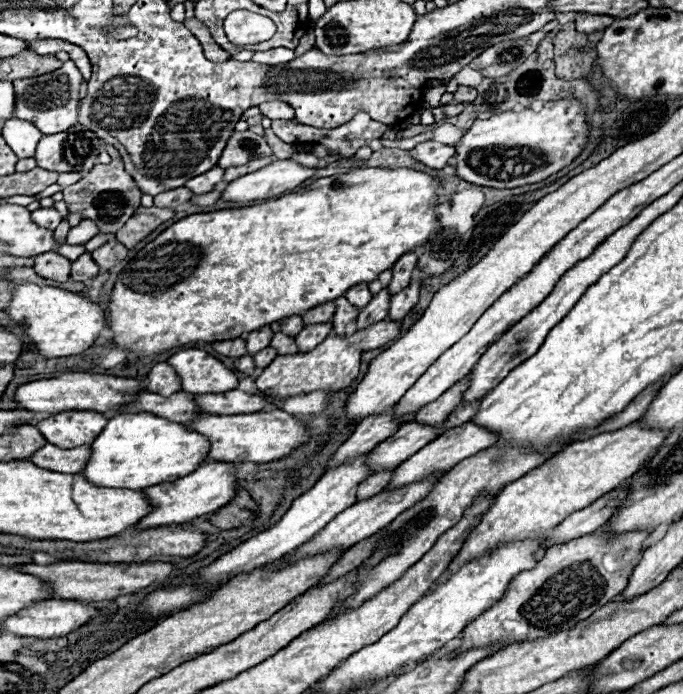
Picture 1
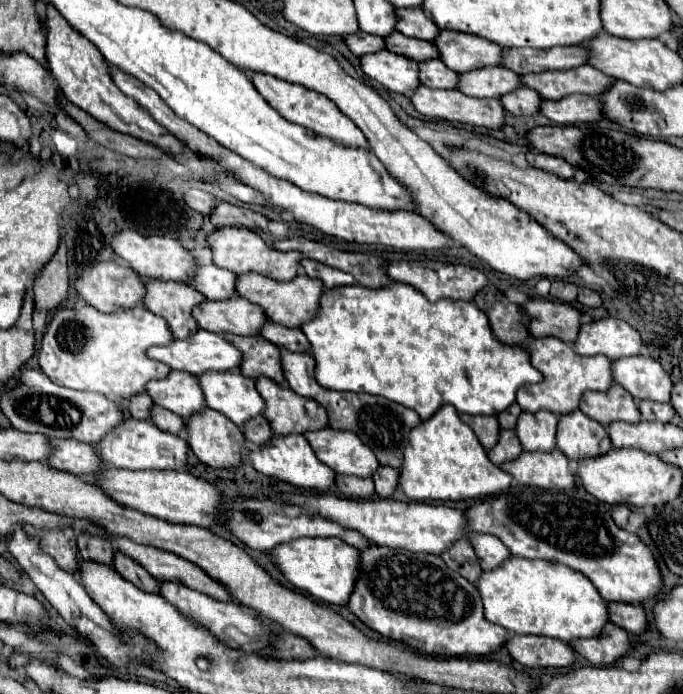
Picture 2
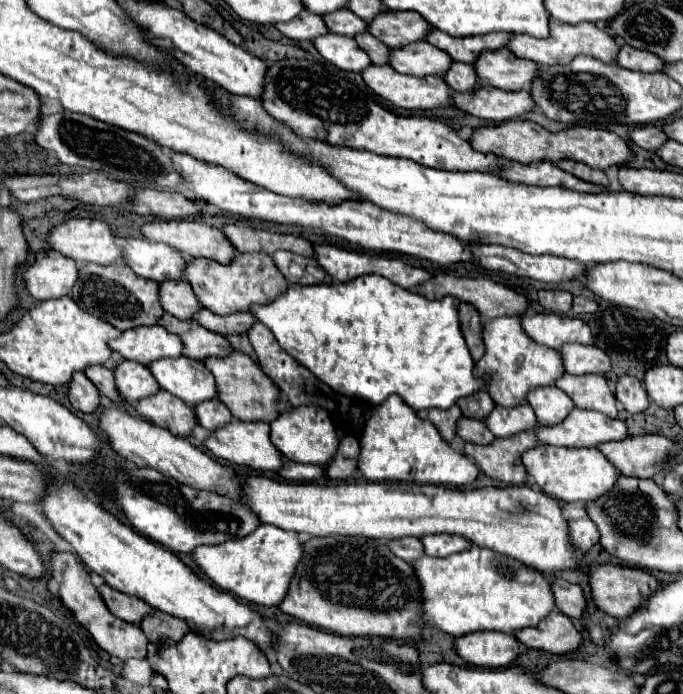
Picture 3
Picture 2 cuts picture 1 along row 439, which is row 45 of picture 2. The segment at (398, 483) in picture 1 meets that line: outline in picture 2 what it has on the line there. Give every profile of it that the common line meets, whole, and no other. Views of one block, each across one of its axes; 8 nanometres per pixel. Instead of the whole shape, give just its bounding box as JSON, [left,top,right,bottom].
[434,32,504,72]

